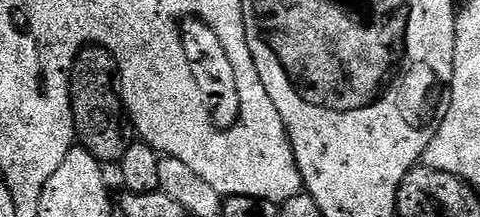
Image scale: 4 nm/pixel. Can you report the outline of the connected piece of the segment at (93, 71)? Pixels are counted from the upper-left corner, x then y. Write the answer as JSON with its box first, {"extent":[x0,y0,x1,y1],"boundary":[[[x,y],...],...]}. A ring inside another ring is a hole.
{"extent":[68,46,130,165],"boundary":[[[89,46],[82,49],[76,55],[76,61],[72,63],[68,89],[79,147],[94,154],[94,158],[100,161],[101,165],[119,165],[122,154],[126,154],[130,140],[129,137],[124,137],[126,109],[118,91],[118,61],[106,48]]]}

